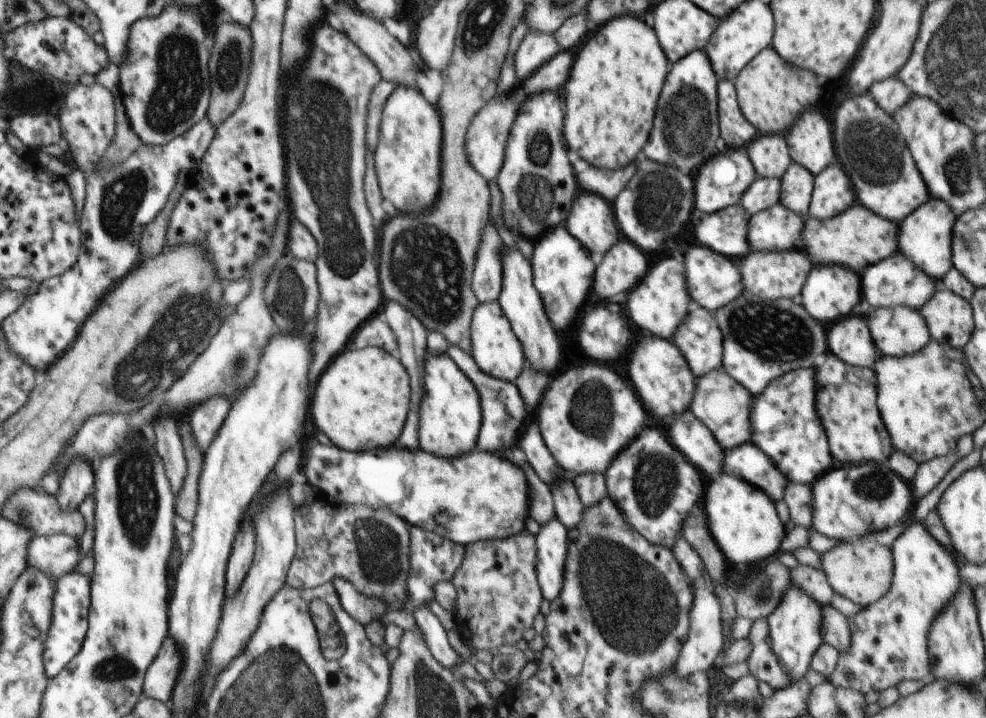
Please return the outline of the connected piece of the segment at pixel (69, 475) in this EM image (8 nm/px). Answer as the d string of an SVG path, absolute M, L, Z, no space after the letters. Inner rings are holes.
M74 458L62 476L61 491L56 494L64 512L76 512L87 495L94 492L94 467L84 458Z

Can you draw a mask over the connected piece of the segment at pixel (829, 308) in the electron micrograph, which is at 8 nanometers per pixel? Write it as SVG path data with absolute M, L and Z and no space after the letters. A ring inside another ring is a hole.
M817 265L811 268L802 286L802 306L818 322L828 322L826 326L852 314L852 310L862 299L860 276L854 270L836 265Z

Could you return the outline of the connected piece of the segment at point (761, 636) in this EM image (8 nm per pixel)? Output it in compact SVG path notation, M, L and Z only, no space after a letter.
M759 617L754 620L750 634L747 638L752 644L752 652L748 657L747 664L750 675L760 682L766 682L775 690L782 690L794 682L786 670L776 660L776 654L766 642L769 636L767 617Z

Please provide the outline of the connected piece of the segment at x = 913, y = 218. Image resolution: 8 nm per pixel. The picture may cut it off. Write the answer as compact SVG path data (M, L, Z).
M930 197L928 202L921 204L899 223L898 253L902 254L904 258L912 260L914 266L920 268L926 276L940 282L941 278L954 266L952 264L954 220L958 220L958 216L950 210L950 206L946 202Z

